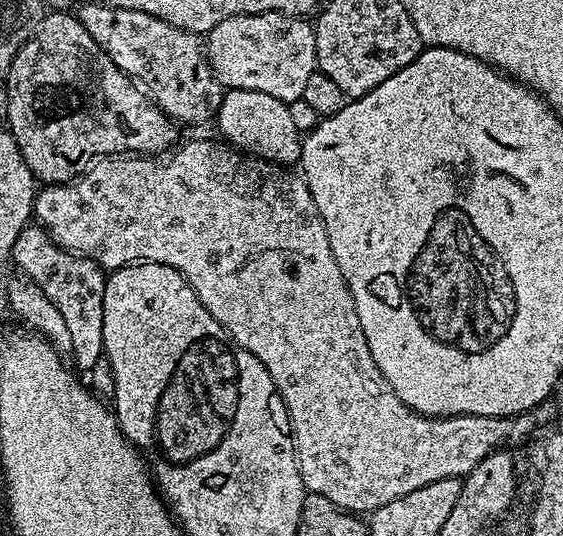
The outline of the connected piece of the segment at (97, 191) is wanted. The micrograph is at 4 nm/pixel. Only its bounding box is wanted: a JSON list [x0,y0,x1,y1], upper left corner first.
[34,140,536,514]

